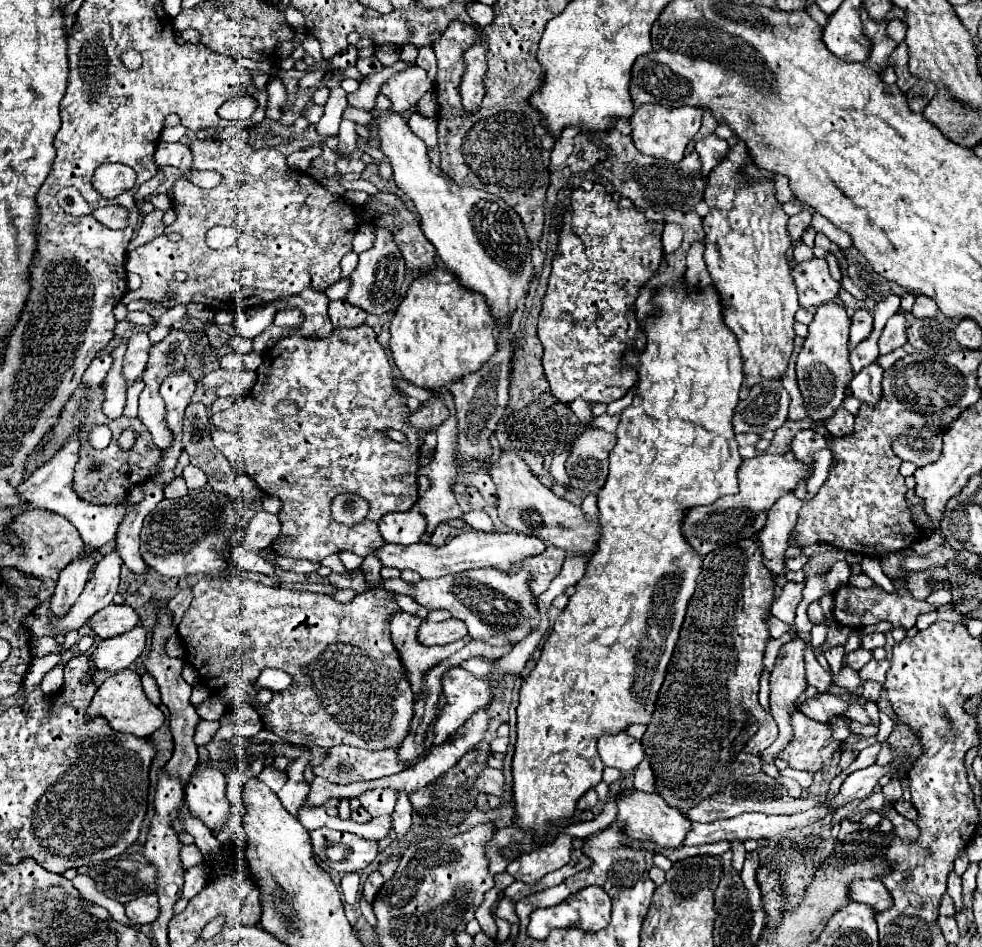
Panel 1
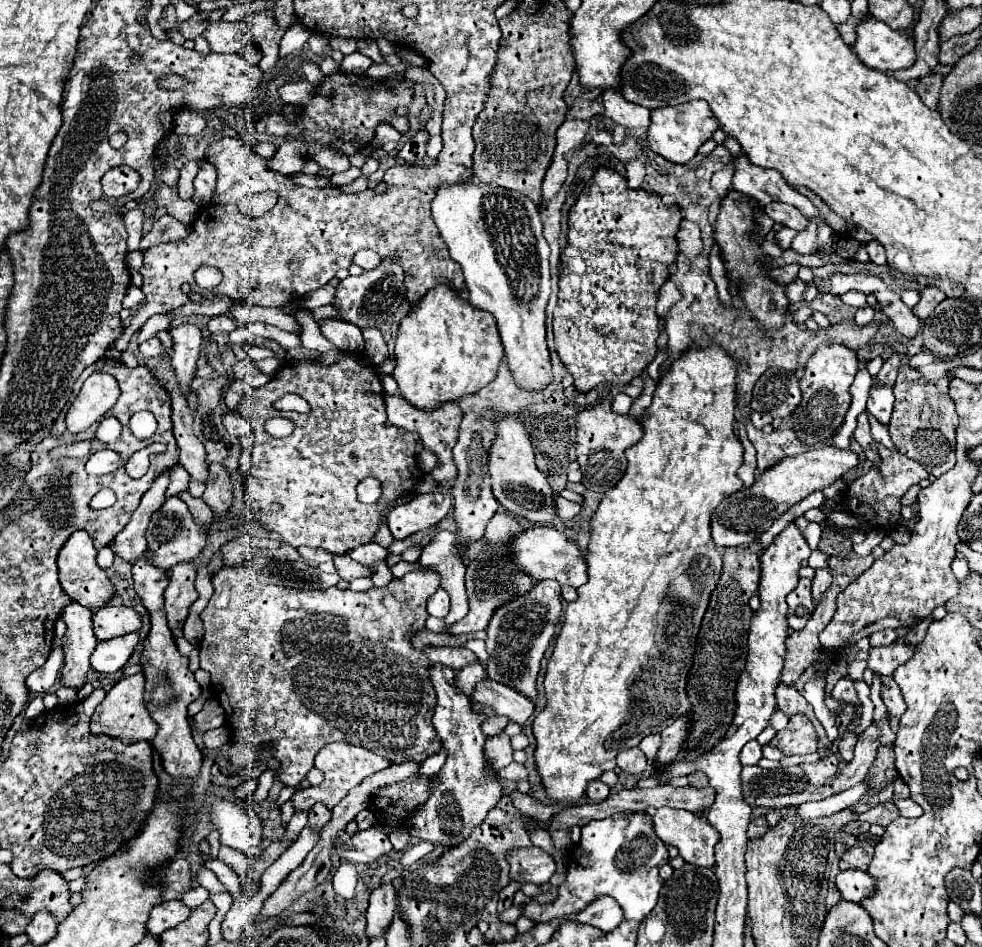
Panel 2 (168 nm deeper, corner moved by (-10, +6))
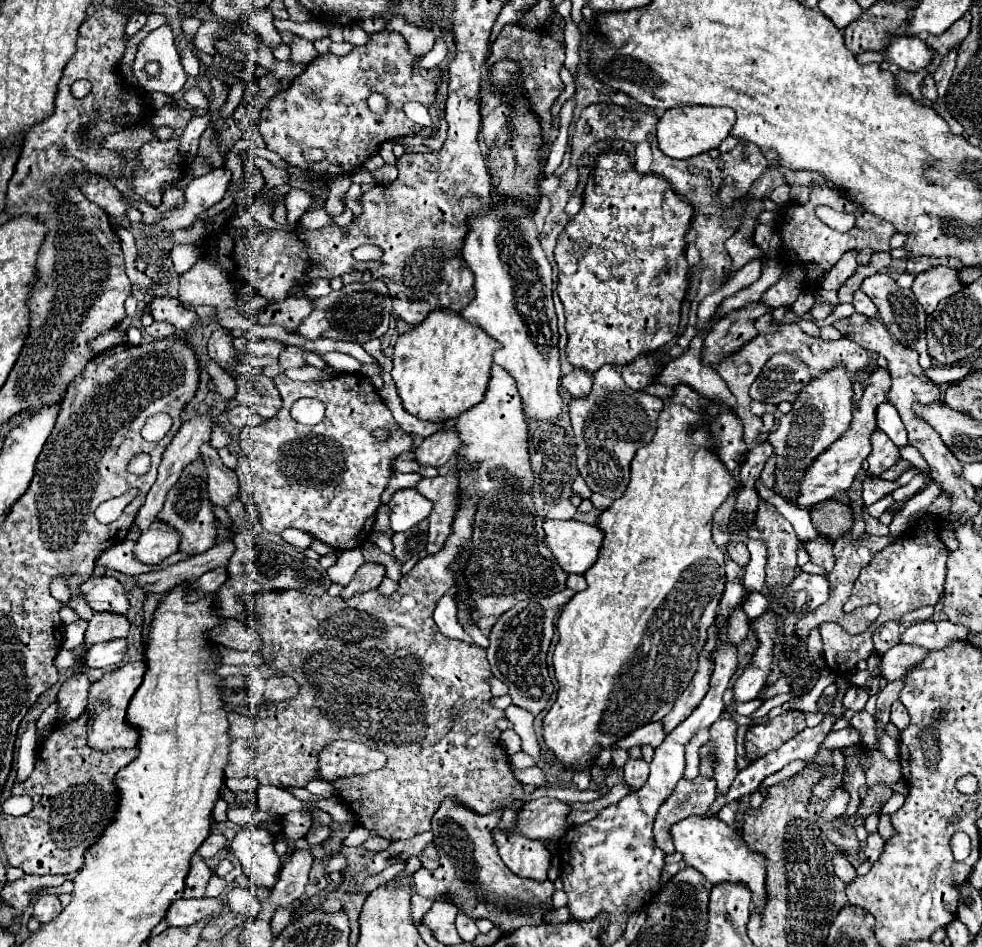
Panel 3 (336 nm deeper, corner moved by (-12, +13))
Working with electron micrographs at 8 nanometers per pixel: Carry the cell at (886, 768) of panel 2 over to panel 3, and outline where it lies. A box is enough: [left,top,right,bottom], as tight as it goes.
[858,783,892,817]

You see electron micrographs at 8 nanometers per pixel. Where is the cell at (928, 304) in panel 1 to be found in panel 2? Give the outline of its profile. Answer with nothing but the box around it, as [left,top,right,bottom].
[914,286,946,320]

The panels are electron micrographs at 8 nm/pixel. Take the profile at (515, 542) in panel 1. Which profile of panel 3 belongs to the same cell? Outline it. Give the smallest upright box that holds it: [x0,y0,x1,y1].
[544,519,602,575]

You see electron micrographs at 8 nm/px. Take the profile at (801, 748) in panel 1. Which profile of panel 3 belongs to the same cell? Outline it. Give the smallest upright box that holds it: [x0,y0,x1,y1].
[746,709,804,759]

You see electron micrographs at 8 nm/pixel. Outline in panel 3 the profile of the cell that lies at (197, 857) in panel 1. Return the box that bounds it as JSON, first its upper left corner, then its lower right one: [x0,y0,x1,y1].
[226,887,260,918]

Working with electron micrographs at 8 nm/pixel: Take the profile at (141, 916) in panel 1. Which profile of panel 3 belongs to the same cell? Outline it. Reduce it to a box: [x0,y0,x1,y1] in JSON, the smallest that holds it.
[164,899,222,927]

